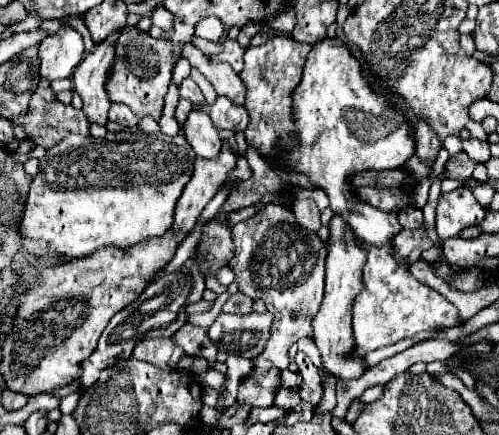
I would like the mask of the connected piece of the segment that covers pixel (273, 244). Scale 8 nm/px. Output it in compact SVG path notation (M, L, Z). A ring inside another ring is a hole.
M269 205L231 229L235 255L229 261L229 267L235 273L239 291L251 299L261 299L275 317L273 333L265 351L253 359L255 373L261 375L269 367L287 369L289 347L301 337L311 337L311 319L321 305L325 287L325 243L315 233L309 233L299 225L291 225L287 221L279 223L279 211L287 209L281 205Z

